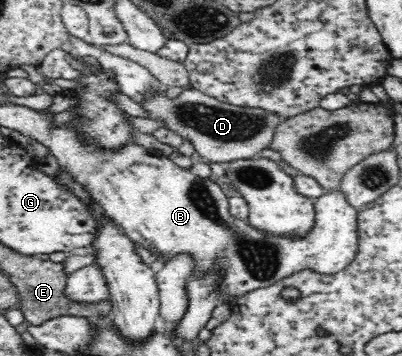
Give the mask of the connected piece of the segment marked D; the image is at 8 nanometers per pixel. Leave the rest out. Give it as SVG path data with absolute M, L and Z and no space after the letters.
M184 88L175 100L158 93L152 101L142 103L151 113L152 119L164 119L165 126L171 128L183 139L188 139L195 147L195 152L203 162L219 164L250 159L258 152L271 147L276 128L284 120L278 112L262 109L261 107L242 107L214 99L197 89Z

